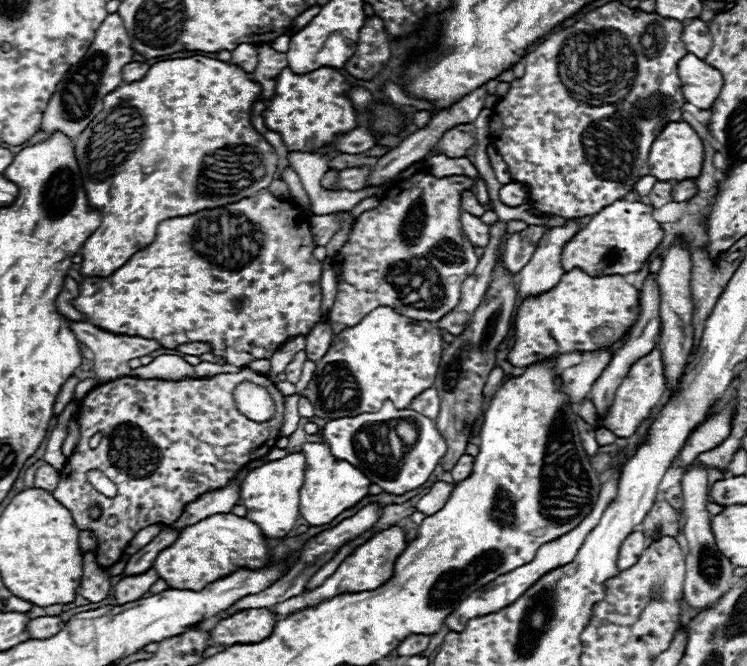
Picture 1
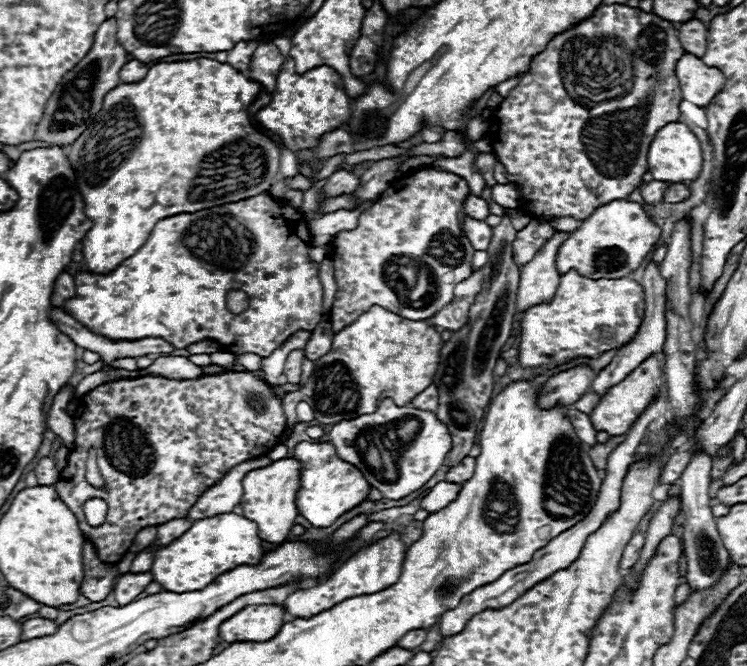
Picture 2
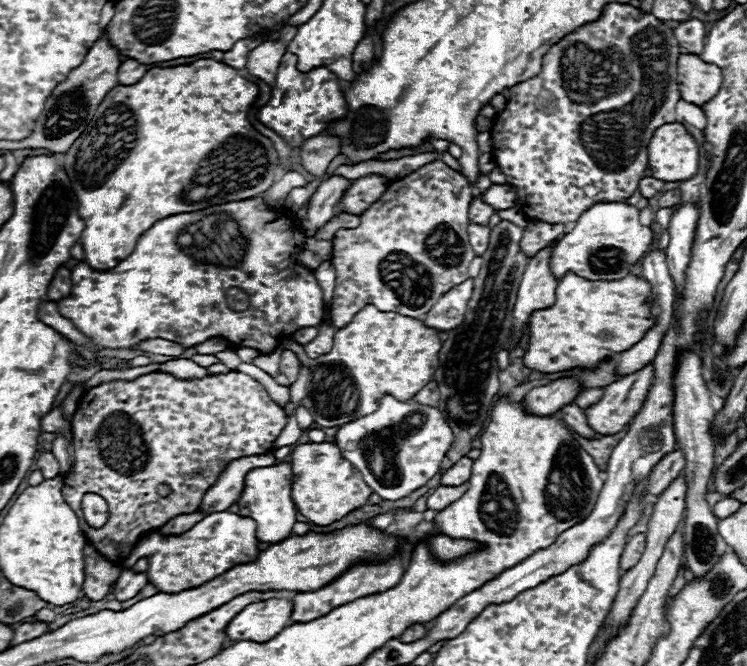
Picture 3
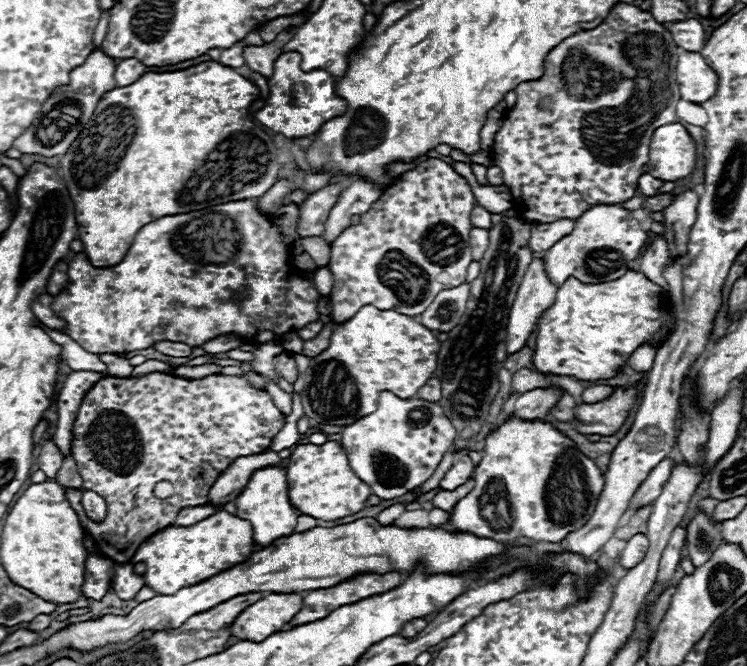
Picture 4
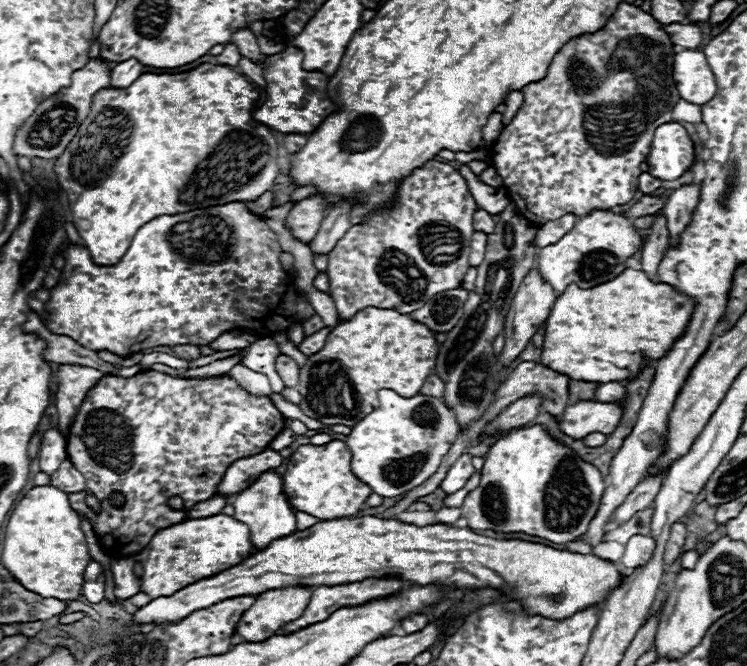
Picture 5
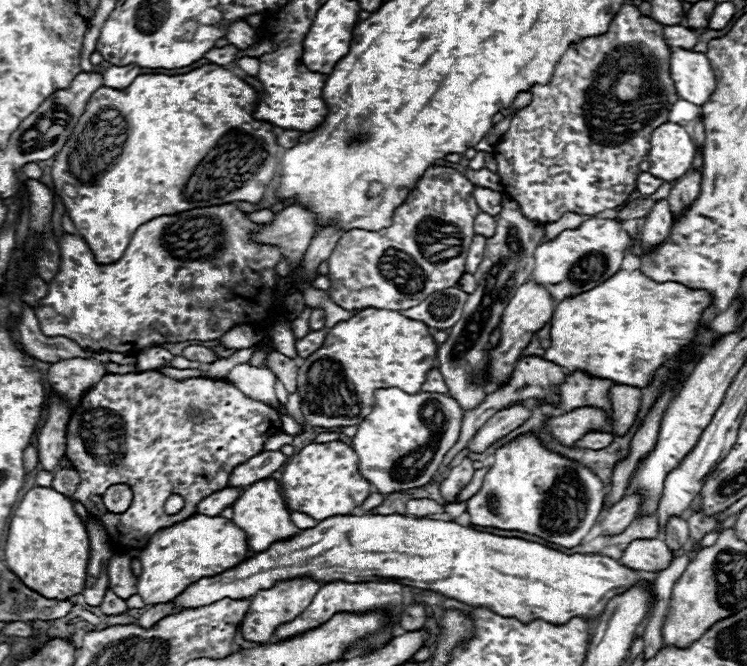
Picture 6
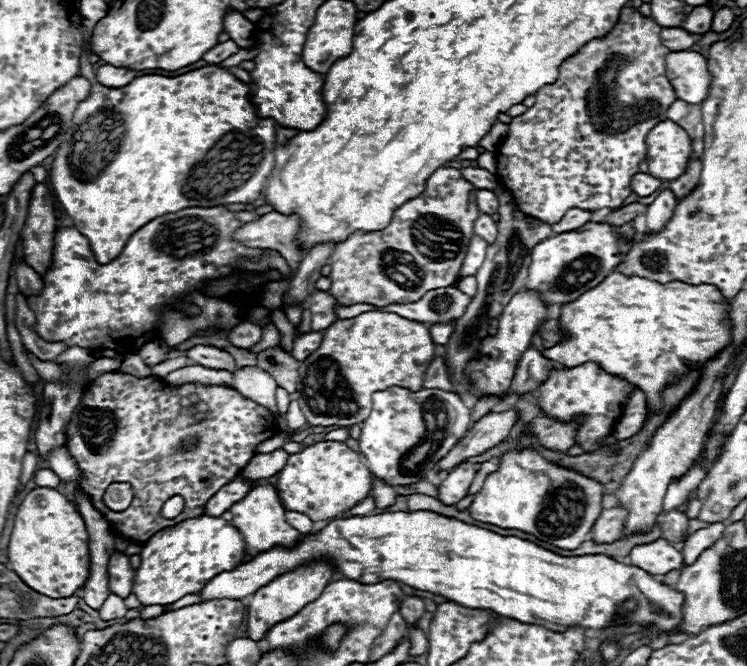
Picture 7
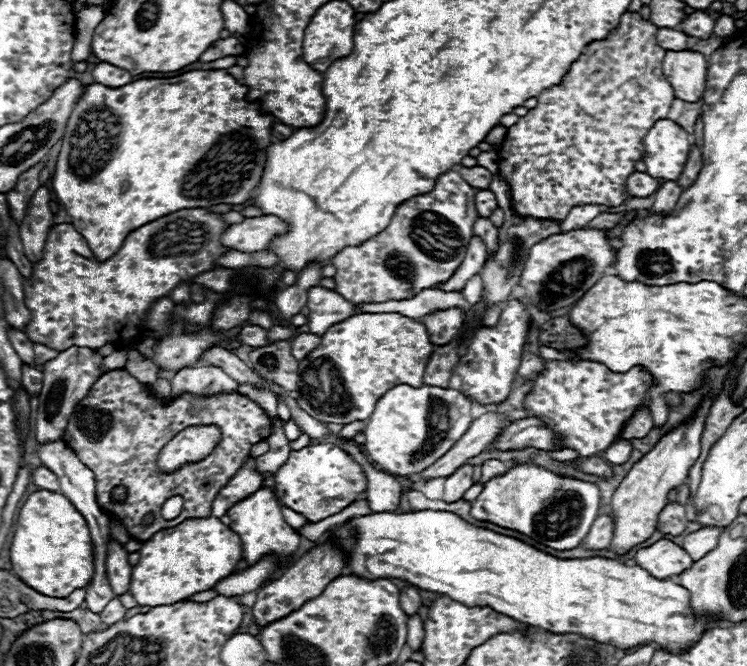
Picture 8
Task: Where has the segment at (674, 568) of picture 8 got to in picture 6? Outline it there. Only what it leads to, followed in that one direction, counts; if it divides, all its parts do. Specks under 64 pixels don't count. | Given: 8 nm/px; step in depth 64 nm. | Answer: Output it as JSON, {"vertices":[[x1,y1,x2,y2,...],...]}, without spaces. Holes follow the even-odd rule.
{"vertices":[[654,538,654,540,632,542,624,550,624,556,620,562,632,570,654,572,654,570,666,570,672,560,674,560,674,554,666,546,666,542,660,538]]}

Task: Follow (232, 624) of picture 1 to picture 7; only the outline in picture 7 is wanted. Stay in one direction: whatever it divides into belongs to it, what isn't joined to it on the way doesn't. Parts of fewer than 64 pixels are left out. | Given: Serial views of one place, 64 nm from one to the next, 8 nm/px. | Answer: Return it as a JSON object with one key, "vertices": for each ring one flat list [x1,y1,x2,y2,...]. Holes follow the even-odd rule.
{"vertices":[[310,562,306,566,298,566,292,572,286,572,272,580,268,586,262,586,258,592,252,594,250,610,248,610,248,636,252,640,262,640,264,634,284,618,290,618,292,614,300,612,308,602,316,600,322,590,328,586,328,582,334,576,334,568,328,562]]}

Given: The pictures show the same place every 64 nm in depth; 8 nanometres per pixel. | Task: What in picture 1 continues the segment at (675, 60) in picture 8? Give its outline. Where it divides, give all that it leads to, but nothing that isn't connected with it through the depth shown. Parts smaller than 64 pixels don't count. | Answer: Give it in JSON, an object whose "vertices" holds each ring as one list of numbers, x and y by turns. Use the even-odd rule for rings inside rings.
{"vertices":[[686,54,678,62,678,78,682,82,682,94,686,102,700,110,712,108,712,102,718,98,724,86,724,76,720,70,704,64,694,54]]}

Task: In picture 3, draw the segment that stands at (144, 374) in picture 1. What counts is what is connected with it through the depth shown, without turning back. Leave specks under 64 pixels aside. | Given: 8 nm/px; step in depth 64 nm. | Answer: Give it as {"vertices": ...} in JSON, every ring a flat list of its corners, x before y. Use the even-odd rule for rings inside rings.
{"vertices":[[178,358,178,360,170,360,170,362,162,362,160,364,160,370,166,372,166,374,172,374,176,378,182,378,182,380,194,380,194,378,204,378,208,374,208,370,204,366,198,366,194,364,192,360,184,360,184,358]]}

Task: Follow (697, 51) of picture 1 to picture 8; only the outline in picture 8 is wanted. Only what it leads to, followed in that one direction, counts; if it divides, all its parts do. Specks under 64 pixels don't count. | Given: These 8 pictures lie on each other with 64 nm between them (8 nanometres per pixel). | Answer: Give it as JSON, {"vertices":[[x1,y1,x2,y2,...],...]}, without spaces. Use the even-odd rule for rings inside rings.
{"vertices":[[658,30,656,42,664,50,688,50,690,48,690,36,678,30]]}

